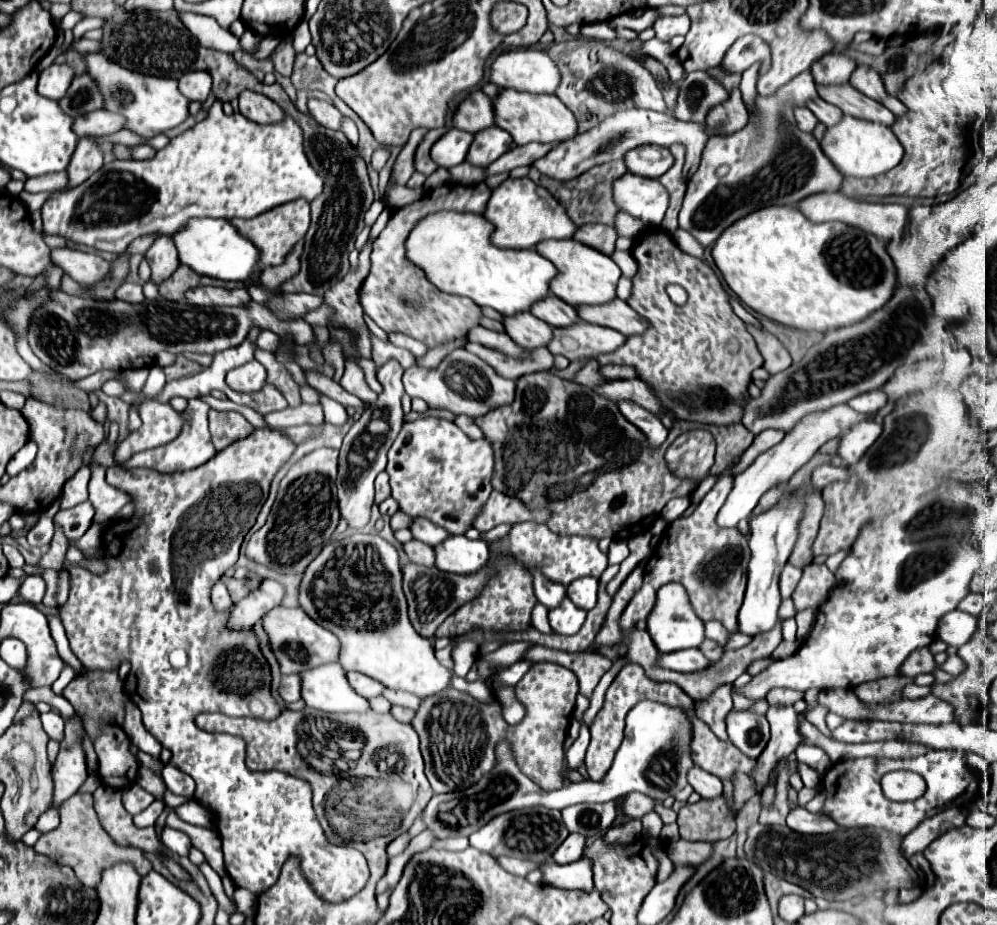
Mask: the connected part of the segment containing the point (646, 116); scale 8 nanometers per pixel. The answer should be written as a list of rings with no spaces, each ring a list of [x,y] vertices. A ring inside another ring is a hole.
[[[621,110],[615,112],[613,116],[605,118],[599,126],[593,126],[591,130],[577,134],[575,138],[561,142],[559,146],[555,146],[547,156],[539,158],[533,166],[555,180],[571,180],[577,178],[579,174],[587,172],[589,168],[597,166],[597,164],[605,164],[617,158],[623,158],[627,150],[633,150],[637,146],[643,144],[655,144],[655,146],[671,146],[671,144],[683,144],[687,148],[687,158],[685,158],[685,166],[683,166],[683,176],[691,178],[691,174],[697,170],[699,166],[699,158],[701,152],[707,144],[707,132],[703,124],[695,124],[695,122],[681,122],[677,120],[673,114],[663,114],[663,112],[651,112],[651,110]]]

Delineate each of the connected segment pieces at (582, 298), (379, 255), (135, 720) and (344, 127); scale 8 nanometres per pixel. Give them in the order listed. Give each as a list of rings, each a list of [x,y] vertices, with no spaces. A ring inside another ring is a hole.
[[[569,238],[541,242],[539,246],[535,246],[535,250],[539,254],[543,254],[543,258],[553,262],[553,266],[559,270],[559,278],[555,278],[555,282],[551,282],[551,290],[563,302],[577,308],[581,304],[607,304],[615,298],[615,288],[617,288],[617,280],[621,278],[621,270],[603,252],[589,248],[581,242],[569,240]]]
[[[485,182],[469,186],[445,184],[431,190],[421,200],[407,204],[391,214],[387,226],[383,228],[383,232],[373,244],[371,272],[365,278],[365,284],[361,290],[361,298],[365,298],[363,306],[369,308],[369,316],[385,332],[403,332],[425,342],[429,348],[435,348],[453,338],[467,338],[467,332],[479,324],[479,316],[483,316],[481,308],[471,298],[461,298],[461,296],[453,296],[453,294],[445,294],[437,290],[425,278],[425,272],[405,258],[405,240],[409,232],[413,230],[413,226],[427,214],[433,214],[439,210],[483,214],[490,196],[491,190]]]
[[[129,700],[125,702],[125,722],[123,722],[123,730],[127,732],[127,736],[131,738],[131,742],[133,742],[139,750],[151,754],[153,758],[159,758],[159,754],[161,754],[161,744],[145,730],[145,726],[143,726],[143,722],[141,722],[139,708],[137,708],[135,704],[131,704]]]
[[[345,118],[343,120],[343,124],[341,124],[341,132],[347,136],[347,140],[351,142],[351,144],[357,144],[357,126],[355,126],[355,122],[353,120],[349,120],[349,118]]]

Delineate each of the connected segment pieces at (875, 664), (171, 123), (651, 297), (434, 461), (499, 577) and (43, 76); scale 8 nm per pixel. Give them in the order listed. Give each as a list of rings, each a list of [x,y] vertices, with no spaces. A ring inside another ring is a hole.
[[[880,518],[876,522],[871,522],[863,526],[861,532],[852,547],[852,554],[848,556],[839,566],[835,572],[837,584],[829,598],[819,606],[817,610],[817,622],[813,626],[813,632],[809,634],[807,642],[789,658],[783,658],[783,660],[775,660],[773,664],[769,664],[761,674],[753,676],[753,680],[749,684],[745,684],[743,688],[735,688],[737,694],[745,696],[745,698],[751,698],[751,700],[763,700],[767,696],[769,690],[773,688],[793,688],[793,690],[809,690],[809,688],[819,688],[819,690],[829,690],[829,688],[855,688],[863,682],[871,682],[871,680],[879,680],[879,678],[889,678],[889,676],[901,676],[899,668],[901,664],[905,662],[905,658],[915,650],[915,648],[921,648],[921,646],[929,646],[935,638],[935,630],[937,630],[937,622],[943,614],[951,612],[957,608],[957,604],[969,594],[969,580],[971,576],[975,574],[975,570],[981,568],[981,556],[977,554],[977,550],[973,546],[969,546],[967,542],[953,542],[953,540],[947,540],[947,538],[935,538],[935,540],[925,540],[925,542],[906,542],[903,538],[903,534],[895,534],[895,522],[883,522],[883,518]]]
[[[101,52],[95,54],[83,54],[81,56],[87,74],[99,82],[99,88],[103,90],[103,108],[115,114],[123,114],[127,118],[127,130],[135,132],[143,138],[153,138],[161,132],[167,132],[189,116],[187,104],[189,100],[179,92],[177,80],[171,78],[155,78],[147,74],[135,74],[131,70],[123,70],[123,66],[115,66],[115,62],[107,62],[107,56]]]
[[[647,226],[633,242],[631,248],[633,258],[637,260],[637,274],[633,278],[633,292],[627,304],[639,314],[645,316],[649,326],[643,334],[627,336],[625,344],[611,354],[603,354],[597,358],[599,364],[627,364],[639,370],[641,380],[645,380],[655,394],[663,400],[665,410],[673,418],[693,420],[703,424],[735,424],[741,420],[745,402],[749,398],[747,386],[751,382],[751,372],[763,366],[763,356],[755,344],[755,338],[749,334],[745,322],[733,312],[729,304],[729,294],[723,290],[715,272],[699,258],[691,258],[683,254],[679,246],[671,240],[671,236],[659,226]],[[669,284],[679,284],[687,290],[689,300],[683,306],[671,302],[667,294]]]
[[[419,418],[405,422],[389,448],[385,472],[391,478],[393,498],[409,516],[425,516],[449,534],[465,534],[483,512],[491,494],[493,450],[489,442],[471,440],[453,422],[441,418]]]
[[[501,556],[497,560],[497,574],[491,578],[481,592],[479,598],[473,602],[461,606],[455,614],[451,614],[435,632],[433,638],[453,638],[453,636],[463,636],[473,628],[479,630],[495,630],[495,632],[523,632],[531,626],[531,610],[537,604],[537,598],[533,594],[533,578],[531,574],[519,564],[513,562],[511,556]]]
[[[51,64],[49,68],[39,72],[37,90],[45,98],[57,100],[57,98],[63,98],[63,94],[67,92],[71,80],[73,80],[73,68],[71,66],[67,66],[67,64]]]

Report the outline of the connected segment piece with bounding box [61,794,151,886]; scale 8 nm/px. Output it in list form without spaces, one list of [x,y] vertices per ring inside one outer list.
[[[73,794],[67,804],[61,806],[61,822],[67,820],[67,858],[61,858],[61,866],[71,866],[75,876],[83,886],[95,886],[101,878],[101,870],[113,866],[115,862],[131,862],[135,864],[137,872],[145,876],[151,870],[151,862],[143,856],[137,848],[123,848],[117,846],[101,828],[97,814],[93,810],[93,796],[91,794]]]

